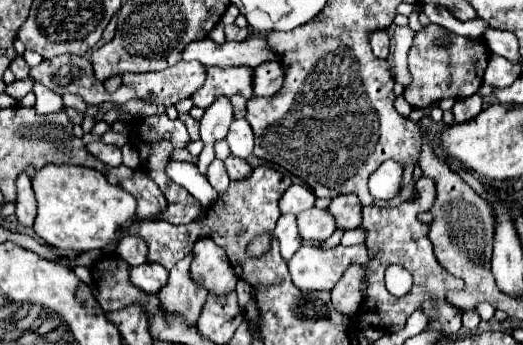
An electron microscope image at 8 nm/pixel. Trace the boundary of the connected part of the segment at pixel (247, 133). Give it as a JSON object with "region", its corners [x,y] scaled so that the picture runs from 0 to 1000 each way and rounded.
{"region":[[[468,342],[446,348],[430,406],[434,406],[434,417],[449,452],[468,464],[484,446],[484,377]]]}

